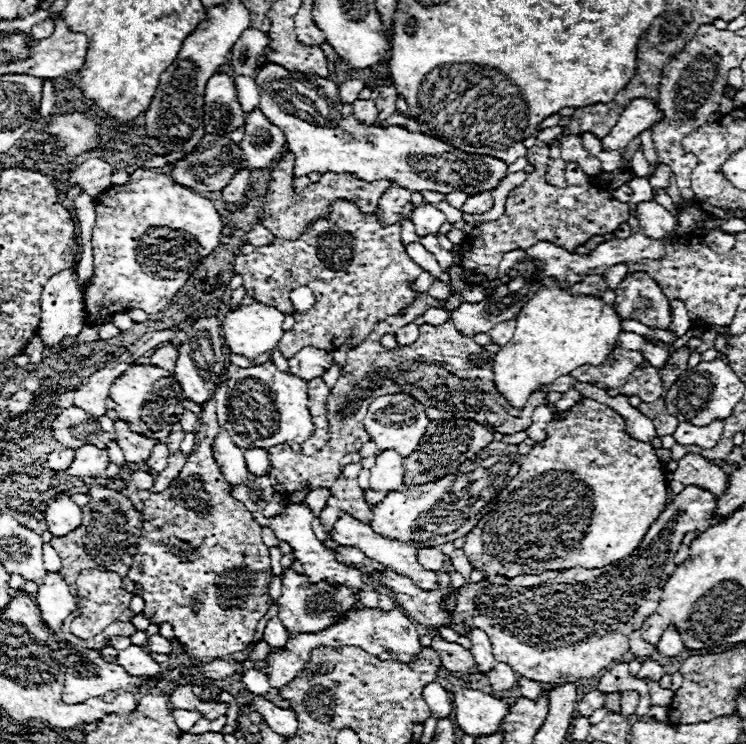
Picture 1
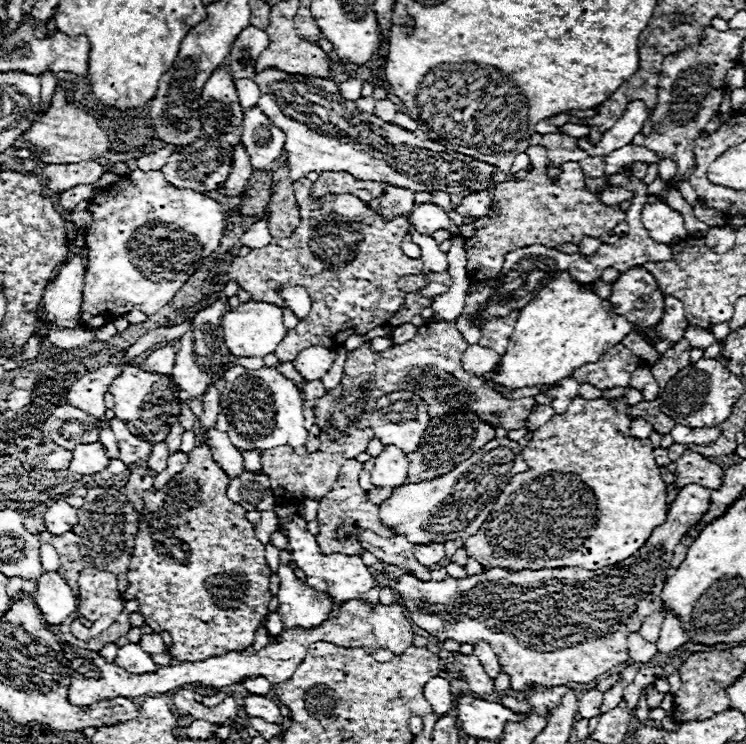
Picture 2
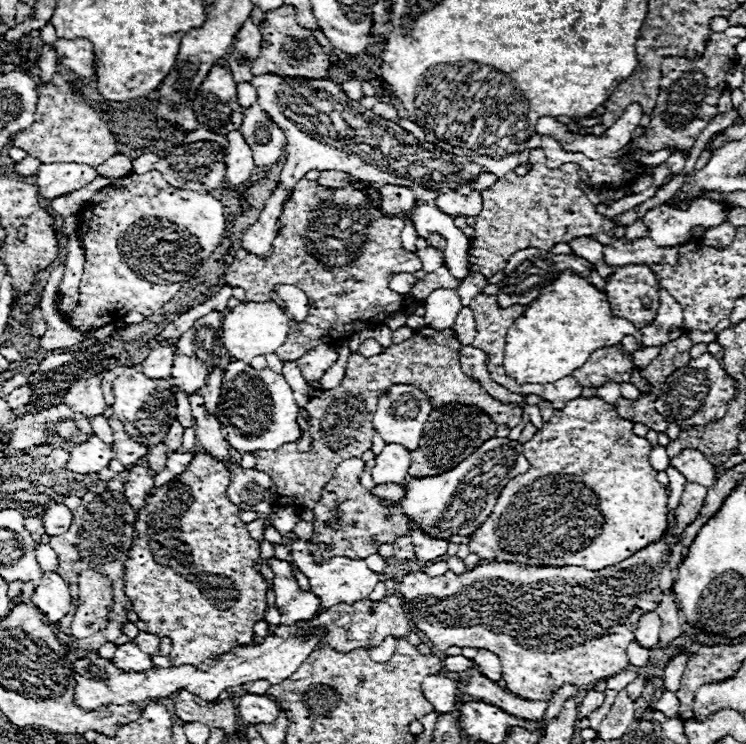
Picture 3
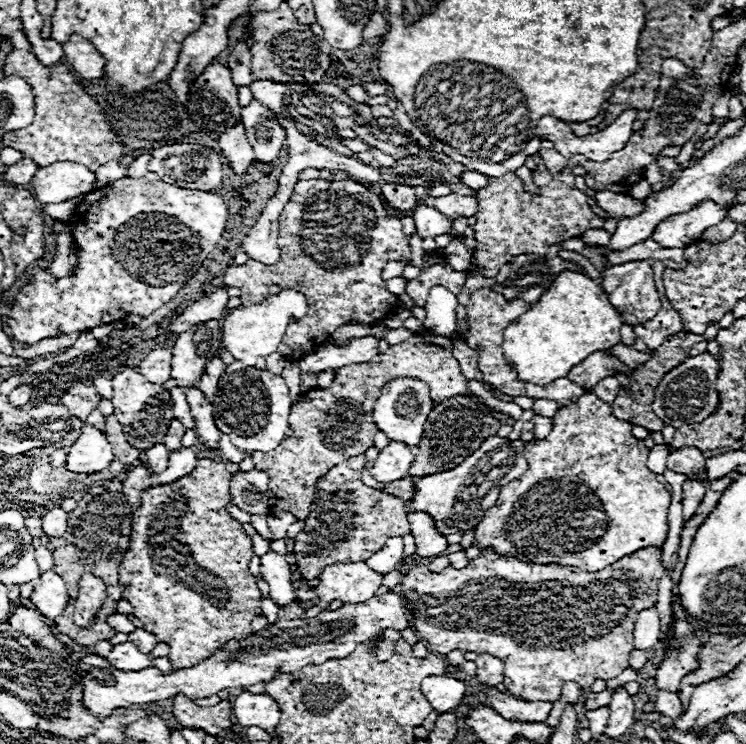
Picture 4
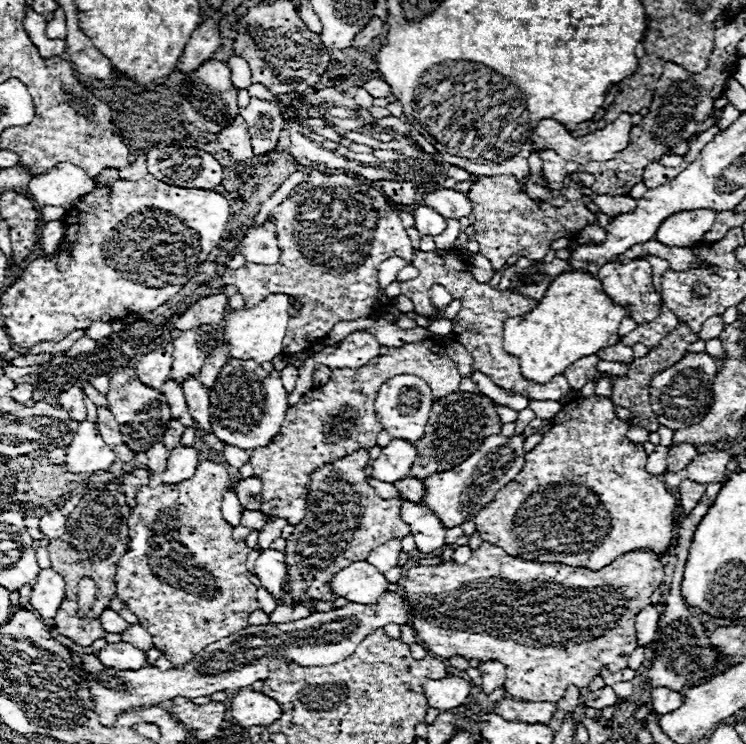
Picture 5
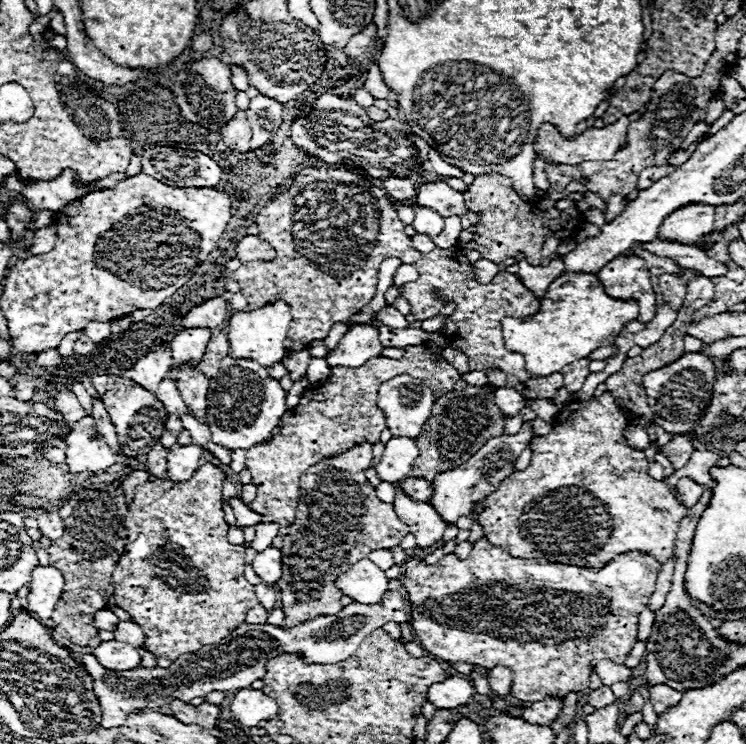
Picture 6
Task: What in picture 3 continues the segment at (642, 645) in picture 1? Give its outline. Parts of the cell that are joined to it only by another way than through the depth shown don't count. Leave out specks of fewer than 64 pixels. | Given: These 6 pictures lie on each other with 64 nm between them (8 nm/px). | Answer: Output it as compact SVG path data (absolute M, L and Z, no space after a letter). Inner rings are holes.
M630 642L628 646L628 660L632 666L644 666L648 662L648 650L638 646L636 642Z

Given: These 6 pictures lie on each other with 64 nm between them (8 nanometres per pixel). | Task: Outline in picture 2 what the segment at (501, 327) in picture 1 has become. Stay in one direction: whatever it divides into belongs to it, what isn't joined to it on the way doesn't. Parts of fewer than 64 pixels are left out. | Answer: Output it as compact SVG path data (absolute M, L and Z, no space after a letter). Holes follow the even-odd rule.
M512 310L508 316L498 316L498 318L490 318L488 322L484 322L484 326L480 328L482 338L480 338L478 346L492 348L498 356L502 356L506 352L508 338L514 330L518 314L520 314L520 310Z

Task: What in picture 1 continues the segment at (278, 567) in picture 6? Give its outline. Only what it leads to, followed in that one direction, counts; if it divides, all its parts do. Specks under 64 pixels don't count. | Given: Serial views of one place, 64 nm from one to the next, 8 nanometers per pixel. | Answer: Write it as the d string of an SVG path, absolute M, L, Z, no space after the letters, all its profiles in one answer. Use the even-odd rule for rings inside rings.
M292 568L282 572L282 596L278 598L278 618L284 622L286 630L292 634L296 632L318 632L340 620L348 608L358 604L356 594L344 588L328 586L326 582L312 584L308 576L296 574Z

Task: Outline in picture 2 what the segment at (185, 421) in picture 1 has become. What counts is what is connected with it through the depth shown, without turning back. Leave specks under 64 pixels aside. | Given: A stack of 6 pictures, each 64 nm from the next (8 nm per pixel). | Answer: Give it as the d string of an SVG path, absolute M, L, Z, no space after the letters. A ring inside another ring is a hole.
M186 402L180 404L180 416L178 416L178 420L180 420L180 424L182 424L186 430L190 430L190 428L196 426L196 416L194 416L192 410L186 406Z

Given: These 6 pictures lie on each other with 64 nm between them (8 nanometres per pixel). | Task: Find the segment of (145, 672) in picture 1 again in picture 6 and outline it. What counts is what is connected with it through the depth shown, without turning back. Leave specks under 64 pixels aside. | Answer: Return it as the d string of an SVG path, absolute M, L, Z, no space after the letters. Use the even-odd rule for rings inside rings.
M102 642L92 652L102 666L108 666L108 670L132 670L140 666L140 652L136 646L124 644L124 642Z

